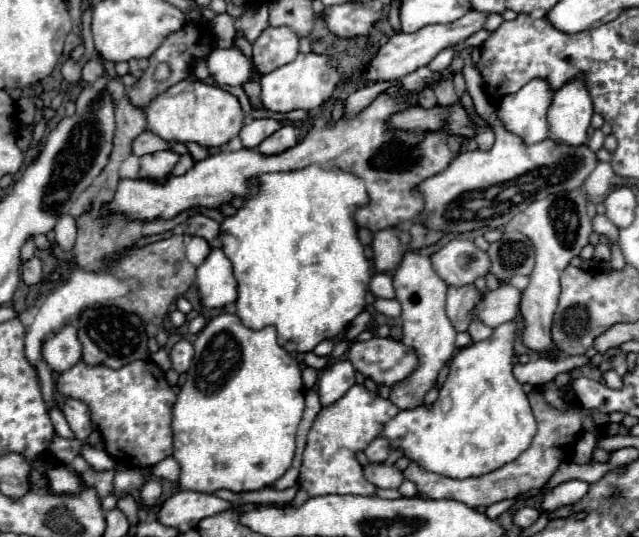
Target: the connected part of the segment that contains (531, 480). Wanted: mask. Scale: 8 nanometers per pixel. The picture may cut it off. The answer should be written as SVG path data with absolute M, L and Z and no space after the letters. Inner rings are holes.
M540 390L530 392L528 398L530 398L530 404L532 404L536 422L538 422L538 432L536 432L530 448L526 452L522 452L514 462L510 462L510 464L506 464L506 466L502 466L502 468L498 468L490 474L484 474L484 476L478 476L478 478L466 478L466 480L452 480L452 478L444 478L444 476L438 476L438 474L432 474L432 472L424 472L414 462L410 462L410 466L404 470L404 478L414 482L418 492L426 494L428 498L434 498L434 500L436 498L450 498L450 500L458 500L458 502L462 502L470 508L490 506L490 504L506 500L506 498L516 498L518 494L524 494L528 490L540 490L548 482L548 478L556 472L556 468L564 460L568 460L566 454L570 454L572 448L576 446L578 438L574 438L574 436L582 434L582 426L580 426L582 414L584 412L590 414L598 426L604 426L608 422L608 416L584 410L576 402L574 402L572 410L558 412L542 400Z

